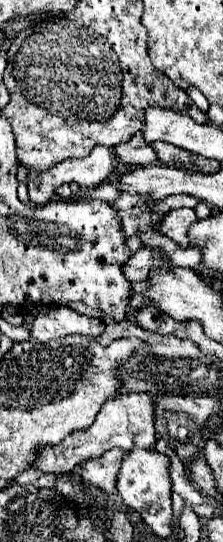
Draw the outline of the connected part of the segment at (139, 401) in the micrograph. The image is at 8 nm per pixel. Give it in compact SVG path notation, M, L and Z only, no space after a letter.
M124 392L118 394L102 404L102 410L96 414L94 424L86 430L78 430L78 434L70 434L70 438L58 442L58 446L40 446L38 458L34 460L36 470L50 472L50 474L68 474L74 466L98 458L106 450L118 446L122 450L132 448L152 448L156 442L154 434L154 402L146 392Z

